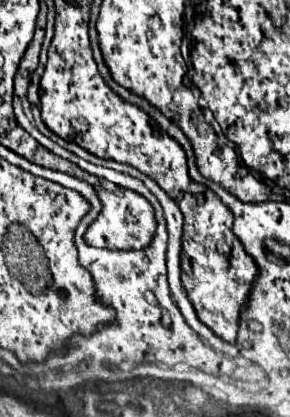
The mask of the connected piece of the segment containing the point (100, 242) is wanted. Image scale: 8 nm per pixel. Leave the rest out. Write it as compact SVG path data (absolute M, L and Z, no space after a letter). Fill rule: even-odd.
M77 169L77 177L87 181L89 185L93 185L93 189L99 195L99 201L103 205L99 217L87 227L87 231L83 235L83 239L89 245L107 247L107 249L143 249L145 245L149 245L157 223L155 223L153 207L149 205L149 201L145 201L145 197L141 197L139 193L133 193L129 189L123 189L111 181L99 179L83 169Z

